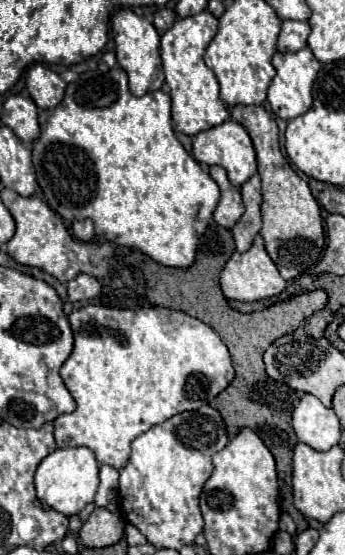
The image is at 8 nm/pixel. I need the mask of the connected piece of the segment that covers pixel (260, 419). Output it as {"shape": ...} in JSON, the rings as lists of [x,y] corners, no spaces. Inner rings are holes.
{"shape":[[[213,222],[213,224],[209,224],[207,232],[201,238],[195,264],[185,268],[185,270],[167,268],[167,266],[161,266],[147,256],[143,260],[143,256],[141,256],[139,266],[141,268],[145,266],[143,270],[145,270],[145,282],[147,282],[147,300],[155,306],[181,310],[193,318],[199,318],[201,322],[209,324],[221,336],[221,340],[227,344],[231,358],[233,358],[233,364],[235,364],[235,378],[211,404],[221,412],[221,416],[227,424],[229,438],[235,438],[241,428],[251,428],[267,444],[267,448],[271,450],[271,454],[275,456],[275,462],[277,462],[279,490],[281,490],[281,502],[283,502],[281,506],[295,520],[297,528],[307,528],[305,516],[293,504],[293,484],[291,484],[293,450],[297,446],[297,436],[291,428],[291,414],[293,414],[295,404],[299,402],[299,396],[289,386],[275,384],[265,374],[263,352],[277,338],[297,330],[305,318],[323,310],[327,306],[327,294],[323,290],[313,290],[313,292],[295,296],[287,302],[277,302],[277,304],[273,304],[261,312],[241,314],[227,304],[227,300],[221,292],[221,286],[219,286],[219,274],[221,274],[223,266],[227,264],[227,260],[231,258],[233,252],[235,252],[235,240],[233,240],[231,230],[217,226]],[[233,386],[239,390],[239,394],[233,394]]]}

